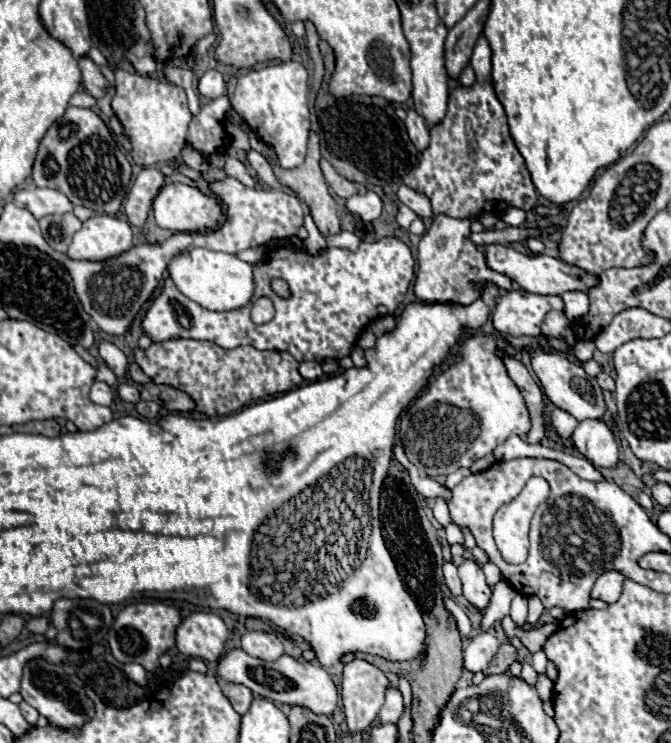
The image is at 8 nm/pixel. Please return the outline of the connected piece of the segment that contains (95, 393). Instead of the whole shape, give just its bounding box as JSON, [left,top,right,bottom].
[90,383,114,405]

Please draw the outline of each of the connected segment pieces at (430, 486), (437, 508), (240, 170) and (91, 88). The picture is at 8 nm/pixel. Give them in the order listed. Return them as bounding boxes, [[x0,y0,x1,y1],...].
[[394,449,450,499],[434,499,452,527],[224,157,256,187],[80,57,108,99]]

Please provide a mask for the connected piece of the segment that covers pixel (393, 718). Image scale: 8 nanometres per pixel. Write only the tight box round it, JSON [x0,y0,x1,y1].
[378,687,402,723]

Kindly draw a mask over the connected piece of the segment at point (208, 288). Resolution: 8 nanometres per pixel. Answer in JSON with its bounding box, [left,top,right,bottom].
[168,249,254,311]

